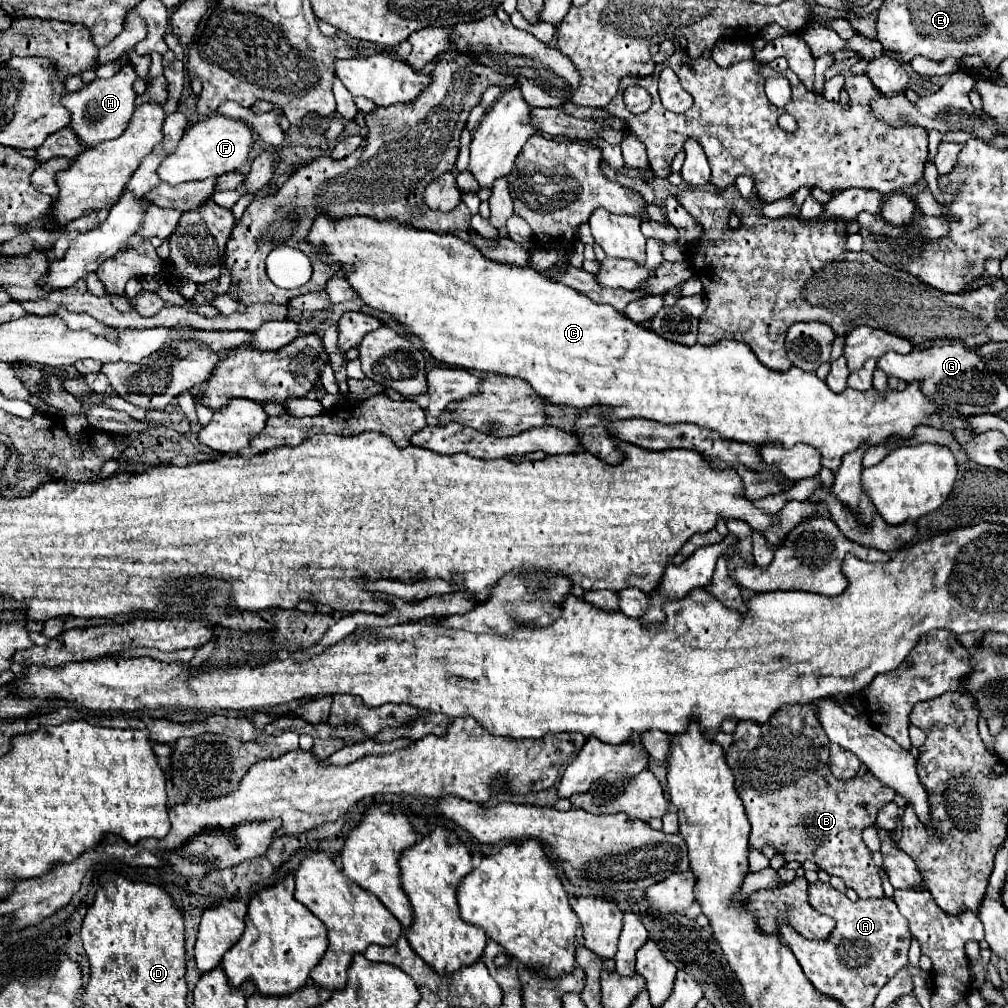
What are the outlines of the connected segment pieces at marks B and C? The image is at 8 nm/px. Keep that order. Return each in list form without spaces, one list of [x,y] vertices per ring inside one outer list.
[[[796,704],[780,708],[766,724],[738,722],[734,732],[734,742],[726,752],[726,764],[732,768],[736,778],[736,792],[744,802],[748,820],[752,824],[750,846],[760,850],[762,846],[776,848],[784,860],[816,862],[830,876],[840,876],[848,888],[856,890],[860,898],[880,898],[882,892],[882,868],[872,860],[872,852],[862,840],[864,828],[876,822],[878,810],[894,800],[894,792],[878,782],[874,774],[867,772],[858,782],[838,780],[828,766],[830,742],[820,726],[814,704]]]
[[[318,216],[312,224],[310,234],[306,236],[306,240],[318,248],[326,248],[326,258],[322,258],[324,262],[340,262],[342,270],[346,272],[346,278],[350,282],[350,286],[360,294],[360,298],[376,308],[376,310],[384,310],[388,314],[392,314],[400,324],[406,326],[406,332],[418,336],[424,342],[424,348],[438,360],[444,362],[448,366],[460,366],[466,370],[482,370],[482,372],[494,372],[494,374],[504,374],[504,376],[516,376],[522,378],[526,382],[530,382],[530,386],[534,388],[534,392],[542,398],[548,398],[550,404],[568,404],[568,406],[576,406],[576,408],[590,408],[590,406],[612,406],[616,408],[614,414],[610,416],[610,420],[618,420],[618,418],[644,418],[644,420],[654,420],[660,424],[678,424],[678,422],[692,422],[698,424],[700,428],[708,428],[720,434],[720,438],[724,440],[734,440],[734,442],[748,442],[752,446],[762,446],[762,444],[782,444],[784,448],[792,448],[798,442],[810,444],[814,448],[820,450],[822,454],[822,466],[830,468],[830,470],[838,470],[840,460],[844,454],[856,450],[862,442],[868,444],[882,444],[886,442],[886,438],[890,436],[902,436],[902,438],[910,438],[914,434],[914,428],[920,424],[928,422],[928,414],[938,412],[942,414],[942,418],[950,418],[950,416],[958,416],[946,410],[936,410],[936,404],[932,404],[932,400],[924,398],[924,394],[920,392],[918,384],[912,382],[906,386],[906,390],[902,392],[888,392],[886,398],[878,396],[878,392],[872,388],[868,392],[858,392],[852,388],[846,388],[840,394],[834,394],[824,380],[820,380],[814,372],[804,372],[796,366],[792,366],[788,372],[774,372],[766,366],[762,366],[756,358],[756,354],[752,352],[752,348],[744,342],[736,342],[736,340],[722,340],[714,346],[702,346],[702,344],[694,344],[694,346],[682,346],[670,340],[660,338],[658,334],[654,334],[652,330],[628,320],[622,312],[614,310],[608,304],[596,304],[590,298],[582,296],[580,292],[572,290],[570,286],[562,284],[562,282],[552,282],[550,278],[534,272],[532,268],[520,268],[520,266],[508,266],[490,258],[484,258],[484,254],[474,248],[470,242],[464,242],[452,234],[436,234],[436,232],[428,232],[428,230],[416,230],[410,222],[398,222],[398,220],[374,220],[368,216],[354,216],[354,218],[342,218],[338,222],[326,218],[326,216]]]

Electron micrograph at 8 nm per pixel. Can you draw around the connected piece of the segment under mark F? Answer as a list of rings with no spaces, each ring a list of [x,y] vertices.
[[[212,114],[196,124],[192,124],[184,138],[180,140],[174,154],[166,156],[166,160],[158,168],[158,176],[166,184],[182,184],[192,180],[206,180],[212,176],[222,176],[226,172],[240,170],[246,166],[252,148],[256,146],[256,132],[242,120],[232,120],[222,114]]]

